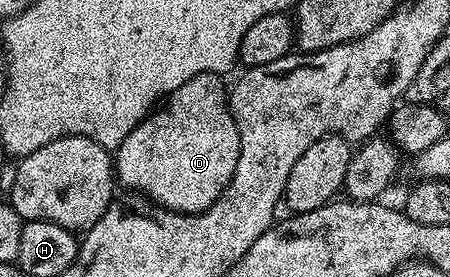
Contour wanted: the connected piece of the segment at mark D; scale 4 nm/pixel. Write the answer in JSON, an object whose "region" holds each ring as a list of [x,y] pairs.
{"region":[[[218,74],[185,80],[125,136],[113,154],[113,173],[120,187],[128,186],[128,191],[182,214],[200,214],[221,197],[239,159],[239,129],[223,81]]]}

